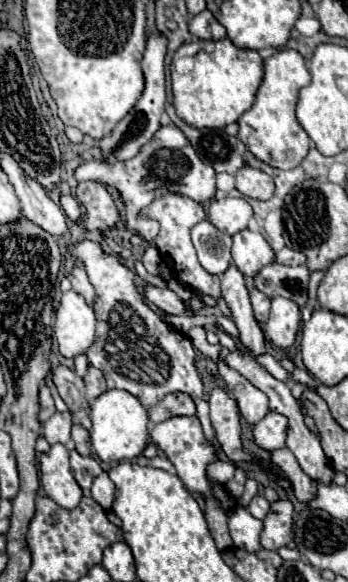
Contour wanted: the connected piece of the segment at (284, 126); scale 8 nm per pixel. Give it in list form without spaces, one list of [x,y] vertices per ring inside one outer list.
[[[279,50],[275,56],[265,60],[265,78],[259,86],[255,104],[251,110],[241,114],[237,120],[239,134],[237,138],[263,162],[269,166],[291,170],[301,164],[301,160],[307,156],[309,150],[309,136],[303,130],[303,126],[295,118],[295,104],[297,94],[303,86],[311,82],[311,76],[307,72],[305,60],[295,50]]]

